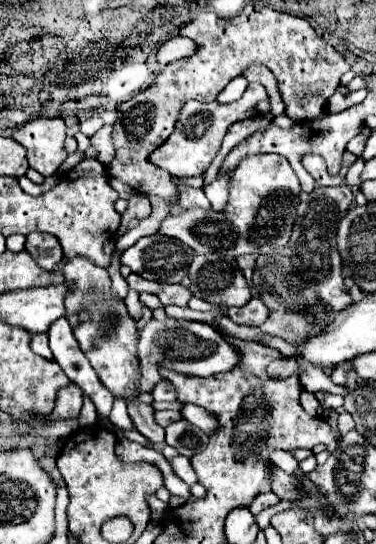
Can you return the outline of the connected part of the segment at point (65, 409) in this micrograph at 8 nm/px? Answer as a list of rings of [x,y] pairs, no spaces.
[[[69,383],[67,387],[57,391],[57,401],[55,401],[55,409],[49,417],[45,419],[69,419],[69,417],[79,417],[83,405],[83,395],[81,389],[75,383]]]

